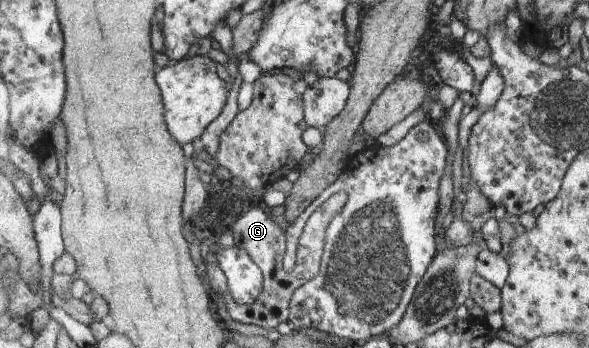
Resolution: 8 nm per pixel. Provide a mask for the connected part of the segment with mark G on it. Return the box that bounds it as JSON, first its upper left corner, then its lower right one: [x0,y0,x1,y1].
[206,205,305,329]

